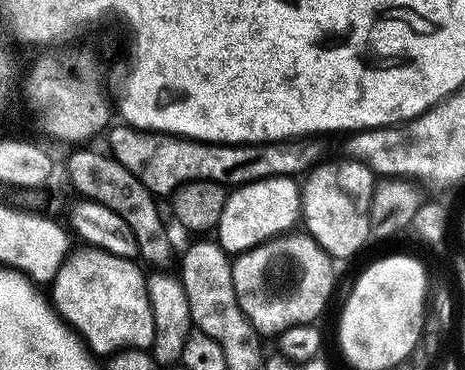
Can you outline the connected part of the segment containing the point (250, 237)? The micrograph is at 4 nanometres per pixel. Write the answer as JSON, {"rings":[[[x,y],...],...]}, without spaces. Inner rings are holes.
{"rings":[[[273,176],[234,187],[229,192],[223,218],[219,218],[215,229],[215,239],[225,252],[240,254],[266,240],[286,235],[298,227],[302,219],[301,190],[292,176]]]}

